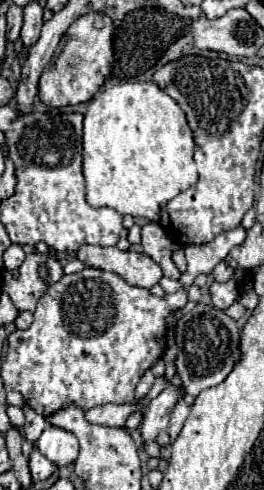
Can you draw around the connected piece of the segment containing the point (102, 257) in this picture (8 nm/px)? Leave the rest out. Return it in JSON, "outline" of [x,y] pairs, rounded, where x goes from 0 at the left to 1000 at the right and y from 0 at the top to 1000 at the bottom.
{"outline":[[[314,500],[292,512],[292,529],[322,545],[443,557],[489,582],[542,590],[572,590],[617,565],[610,545],[564,520],[511,512],[451,512],[443,504]]]}

